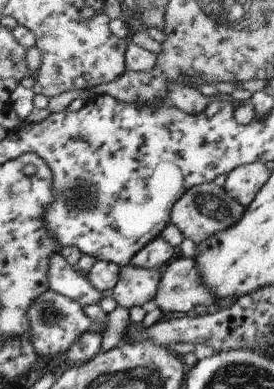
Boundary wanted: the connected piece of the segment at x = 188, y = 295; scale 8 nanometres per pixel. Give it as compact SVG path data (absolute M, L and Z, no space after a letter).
M180 257L169 262L160 274L156 294L148 307L157 307L160 312L185 314L196 304L209 306L216 302L214 294L201 284L194 260Z

